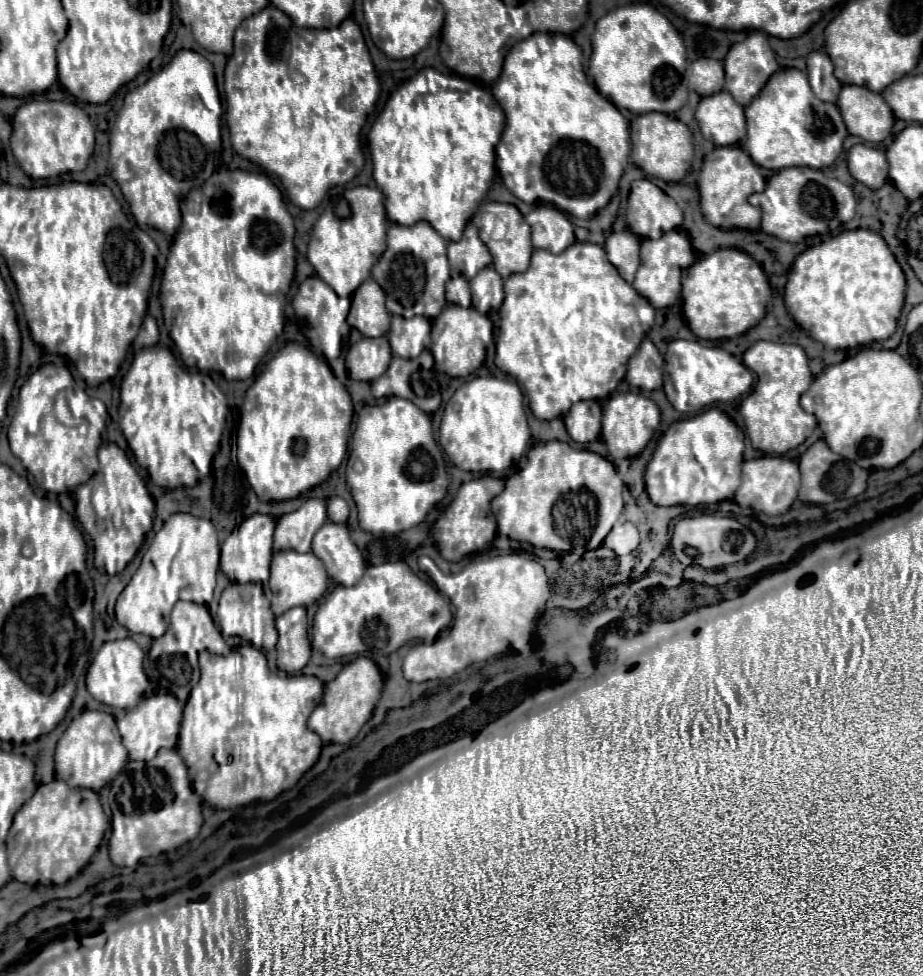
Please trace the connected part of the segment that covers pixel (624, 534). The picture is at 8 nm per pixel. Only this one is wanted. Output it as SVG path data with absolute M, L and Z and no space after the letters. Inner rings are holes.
M616 523L608 537L604 539L604 547L612 549L616 555L628 555L632 553L640 543L638 529L632 523Z

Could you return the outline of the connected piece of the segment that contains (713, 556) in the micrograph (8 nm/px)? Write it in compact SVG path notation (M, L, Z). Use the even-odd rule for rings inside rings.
M700 515L680 519L672 535L672 551L682 565L700 565L704 569L716 569L746 559L756 549L756 537L748 527L732 517Z

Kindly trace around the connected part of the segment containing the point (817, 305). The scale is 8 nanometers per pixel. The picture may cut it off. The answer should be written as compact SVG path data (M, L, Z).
M854 229L854 231L842 231L838 233L836 237L816 245L816 247L810 247L806 249L804 253L800 253L790 269L790 275L788 275L788 283L786 283L786 291L784 291L784 303L786 303L786 309L788 313L794 317L794 321L814 339L814 341L820 341L832 349L854 349L854 347L862 347L862 345L870 345L872 341L884 341L888 339L894 331L896 331L896 323L898 323L898 315L902 311L902 305L904 305L904 289L906 289L906 279L904 279L904 273L898 265L898 261L894 259L892 251L888 249L886 241L882 239L880 233L874 233L874 231L868 231L868 229Z

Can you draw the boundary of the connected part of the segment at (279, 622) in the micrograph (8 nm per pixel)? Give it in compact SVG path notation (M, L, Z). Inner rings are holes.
M294 607L280 615L275 622L278 629L278 667L282 671L294 673L304 669L310 659L310 641L308 641L308 623L306 609Z

